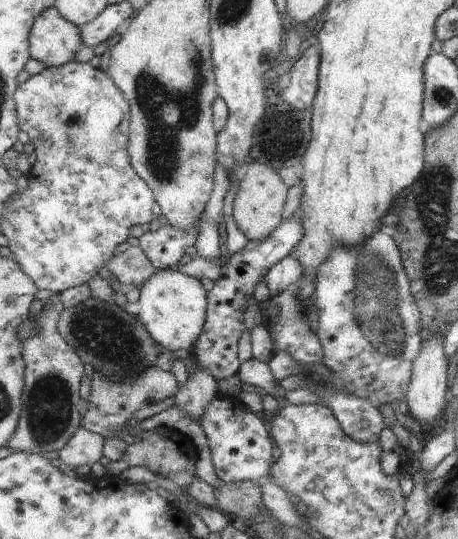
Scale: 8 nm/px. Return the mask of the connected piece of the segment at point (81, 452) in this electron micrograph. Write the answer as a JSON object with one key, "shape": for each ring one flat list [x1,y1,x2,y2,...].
{"shape":[[82,426,70,445,59,451,59,458,74,470,82,465,96,465,105,456,107,443,103,435]]}

